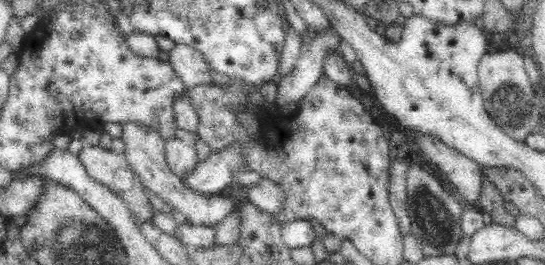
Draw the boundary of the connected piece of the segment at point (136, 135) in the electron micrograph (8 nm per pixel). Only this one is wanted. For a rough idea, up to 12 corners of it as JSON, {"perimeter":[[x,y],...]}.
{"perimeter":[[118,122],[123,156],[143,186],[192,224],[215,228],[235,212],[220,194],[182,187],[152,125]]}

